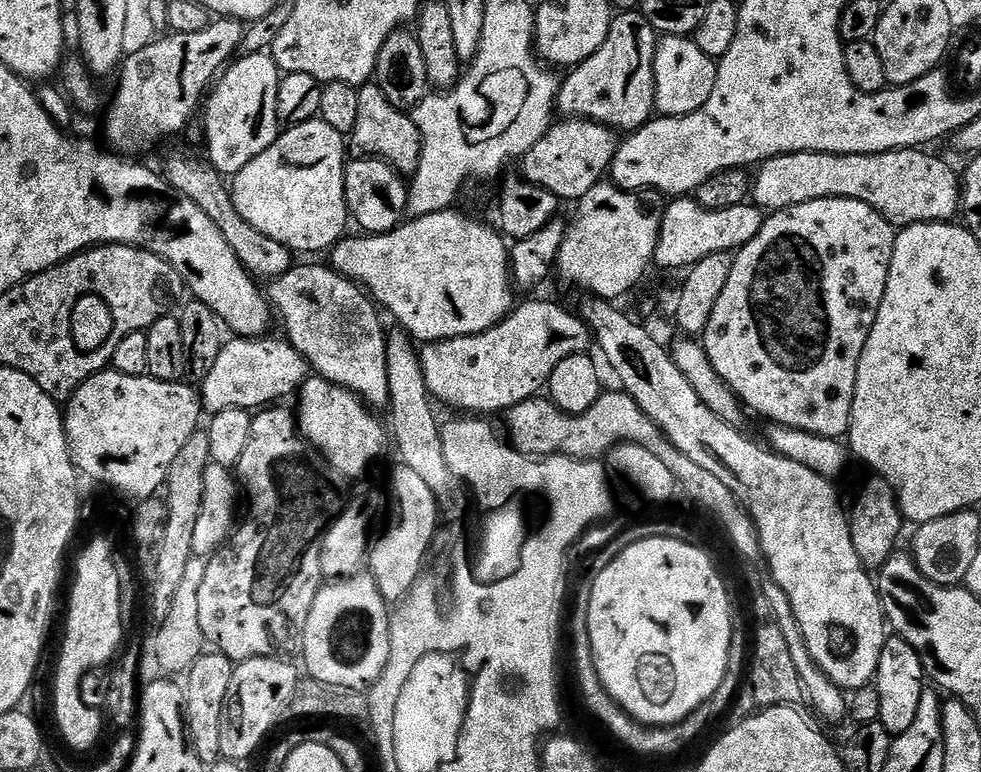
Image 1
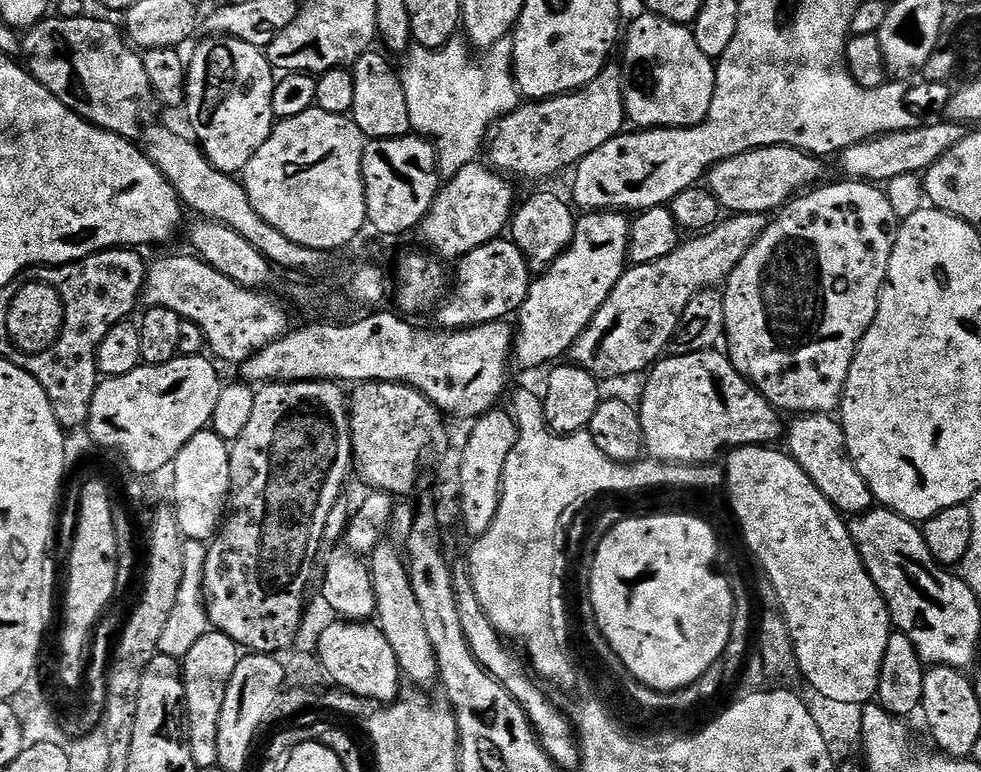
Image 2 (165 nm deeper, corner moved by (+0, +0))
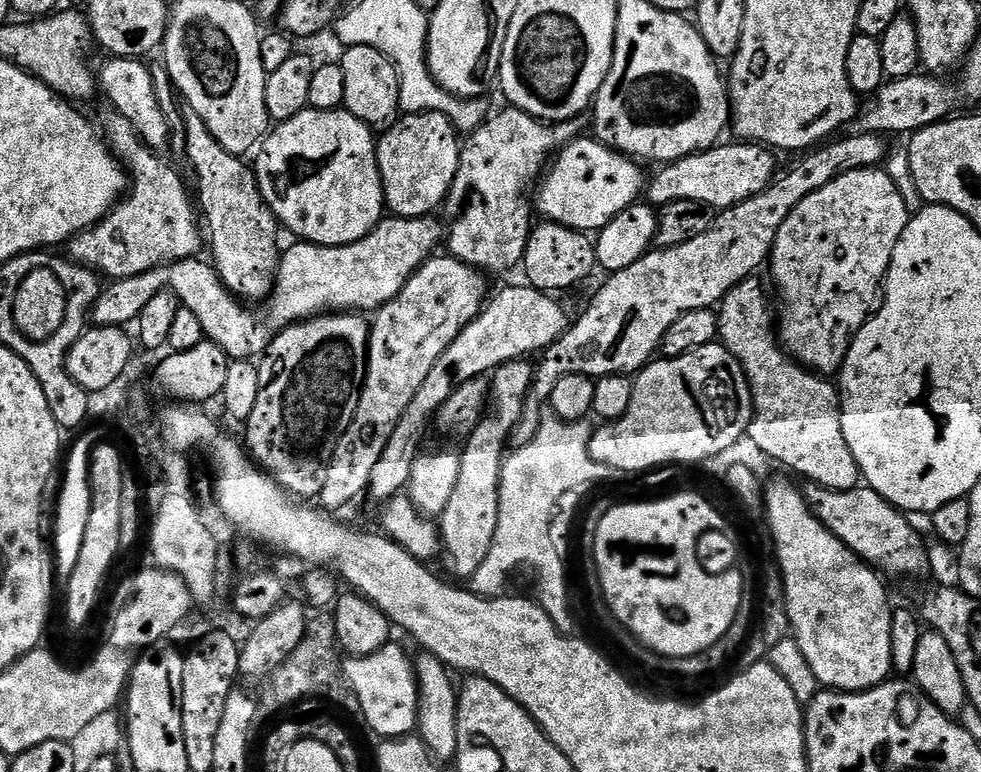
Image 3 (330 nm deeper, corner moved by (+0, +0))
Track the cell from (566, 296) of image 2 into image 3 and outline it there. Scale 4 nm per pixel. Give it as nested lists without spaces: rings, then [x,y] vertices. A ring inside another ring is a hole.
[[[527,359],[511,360],[509,364],[501,364],[491,373],[490,414],[485,414],[476,429],[469,432],[463,441],[464,450],[459,453],[461,474],[444,512],[438,517],[442,556],[443,559],[448,559],[448,568],[456,576],[471,578],[478,566],[486,562],[486,554],[490,554],[494,530],[498,530],[500,471],[512,431],[514,426],[518,426],[532,385],[534,368],[528,363]]]

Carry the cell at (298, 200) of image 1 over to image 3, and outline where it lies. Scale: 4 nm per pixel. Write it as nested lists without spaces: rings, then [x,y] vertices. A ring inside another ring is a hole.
[[[307,107],[304,111],[294,114],[294,118],[279,121],[269,131],[268,135],[264,137],[258,151],[255,153],[255,156],[257,155],[256,164],[254,163],[256,181],[260,187],[262,198],[266,202],[266,206],[276,215],[277,221],[283,227],[285,224],[296,235],[293,237],[299,238],[301,241],[309,244],[321,244],[327,248],[340,248],[344,244],[353,244],[362,238],[366,238],[386,216],[384,187],[382,186],[380,171],[378,170],[378,158],[376,157],[377,143],[377,137],[374,135],[372,129],[364,125],[358,118],[351,116],[347,110],[324,111],[322,109]]]

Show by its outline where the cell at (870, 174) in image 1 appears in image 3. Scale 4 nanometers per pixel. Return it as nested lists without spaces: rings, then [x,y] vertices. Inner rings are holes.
[[[724,142],[715,148],[707,148],[705,152],[695,152],[692,156],[663,165],[657,171],[660,173],[647,181],[647,199],[656,206],[675,200],[689,200],[706,202],[711,208],[723,210],[746,202],[746,198],[754,198],[754,194],[768,187],[777,175],[773,153],[755,142],[735,143]]]

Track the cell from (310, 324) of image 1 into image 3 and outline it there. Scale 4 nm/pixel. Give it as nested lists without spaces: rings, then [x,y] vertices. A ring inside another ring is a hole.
[[[115,114],[109,116],[102,127],[102,135],[112,155],[124,165],[124,171],[130,177],[130,187],[104,219],[67,241],[67,255],[75,263],[112,280],[125,280],[175,264],[177,260],[199,257],[202,228],[196,225],[198,212],[194,200],[188,197],[179,174],[160,157],[163,155],[145,146],[126,118]]]

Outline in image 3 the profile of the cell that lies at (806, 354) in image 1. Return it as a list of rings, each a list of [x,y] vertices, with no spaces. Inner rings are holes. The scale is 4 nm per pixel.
[[[879,167],[847,172],[834,182],[822,186],[822,190],[810,194],[810,198],[802,198],[802,202],[798,202],[798,206],[788,215],[786,222],[782,222],[782,226],[772,243],[770,268],[772,264],[772,284],[776,287],[777,297],[775,296],[775,299],[778,301],[778,339],[784,351],[793,360],[825,378],[835,377],[839,373],[841,366],[844,365],[846,354],[852,345],[852,340],[860,333],[869,316],[873,315],[874,309],[878,304],[878,297],[882,292],[882,285],[888,275],[888,267],[892,261],[894,246],[898,246],[898,238],[902,238],[902,230],[906,230],[910,219],[908,204],[904,201],[904,196],[900,193],[900,188],[896,185],[895,178],[884,171],[883,167]]]

